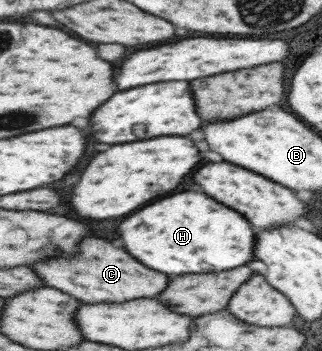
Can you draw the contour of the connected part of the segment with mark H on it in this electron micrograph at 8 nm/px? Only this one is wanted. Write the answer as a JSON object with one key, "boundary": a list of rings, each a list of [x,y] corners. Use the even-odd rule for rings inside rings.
{"boundary":[[[186,191],[154,201],[124,219],[116,231],[136,261],[166,275],[216,273],[252,261],[254,231],[248,221],[204,193]]]}

